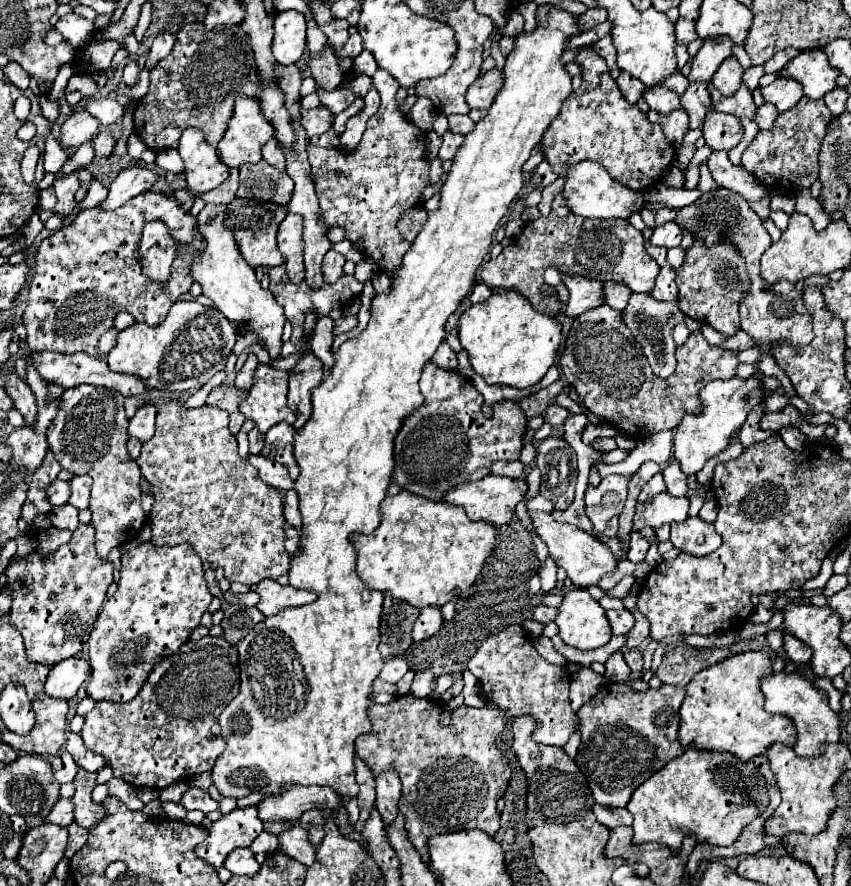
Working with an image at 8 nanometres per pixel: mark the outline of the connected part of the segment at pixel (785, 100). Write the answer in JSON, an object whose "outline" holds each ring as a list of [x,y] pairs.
{"outline":[[[776,78],[772,84],[760,88],[764,102],[774,104],[780,112],[792,108],[802,98],[802,84],[792,78]]]}

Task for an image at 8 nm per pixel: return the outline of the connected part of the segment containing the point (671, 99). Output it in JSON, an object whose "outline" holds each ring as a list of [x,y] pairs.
{"outline":[[[654,86],[654,88],[646,88],[644,98],[650,106],[650,110],[656,110],[660,114],[670,114],[672,110],[678,108],[678,94],[666,86]]]}

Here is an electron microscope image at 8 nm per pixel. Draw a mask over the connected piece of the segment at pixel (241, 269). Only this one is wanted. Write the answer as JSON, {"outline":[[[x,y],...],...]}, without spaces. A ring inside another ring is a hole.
{"outline":[[[204,206],[202,212],[198,214],[196,232],[202,236],[206,246],[192,254],[190,276],[194,278],[194,282],[198,282],[202,286],[204,296],[208,296],[214,302],[214,306],[234,326],[246,324],[248,328],[252,328],[252,332],[256,332],[260,336],[264,346],[268,346],[270,358],[278,358],[280,348],[282,348],[282,340],[280,340],[282,326],[286,322],[284,310],[274,300],[272,292],[264,290],[260,286],[260,282],[254,276],[254,268],[248,266],[246,260],[242,258],[238,244],[234,240],[234,234],[224,226],[226,212],[228,212],[226,206]]]}

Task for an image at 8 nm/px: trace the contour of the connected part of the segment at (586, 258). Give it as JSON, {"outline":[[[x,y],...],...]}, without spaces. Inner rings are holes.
{"outline":[[[560,200],[560,204],[554,204],[548,218],[540,216],[538,220],[526,222],[522,234],[516,236],[512,244],[500,252],[498,258],[490,258],[482,266],[480,278],[494,288],[522,292],[534,308],[550,316],[558,312],[558,300],[546,298],[540,292],[540,286],[544,284],[542,274],[548,266],[556,266],[560,272],[578,274],[602,282],[616,280],[626,284],[632,292],[652,292],[660,266],[646,254],[642,232],[636,230],[626,218],[586,218],[586,246],[582,246],[582,238],[578,238],[578,234],[582,234],[582,222],[578,222],[578,216],[570,214],[570,210]]]}

